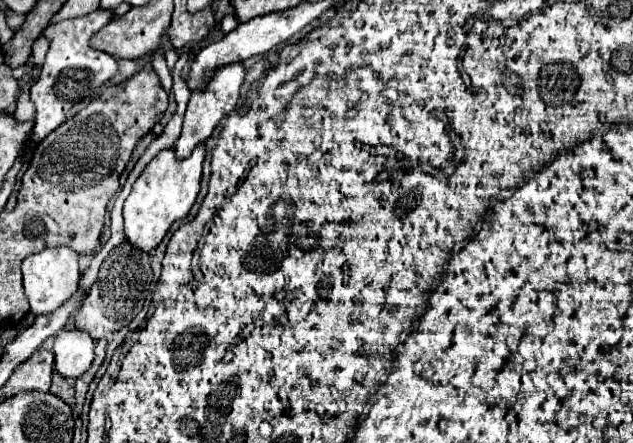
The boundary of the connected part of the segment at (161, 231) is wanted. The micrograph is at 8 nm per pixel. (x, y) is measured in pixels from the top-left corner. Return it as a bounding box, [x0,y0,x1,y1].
[123,142,205,252]

